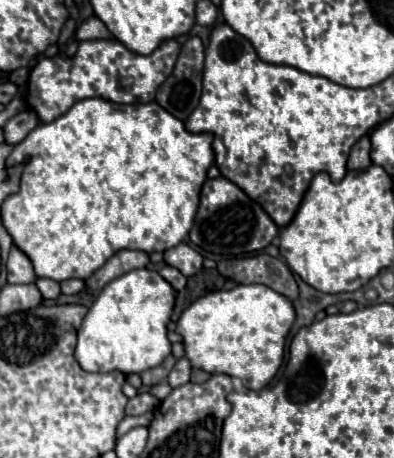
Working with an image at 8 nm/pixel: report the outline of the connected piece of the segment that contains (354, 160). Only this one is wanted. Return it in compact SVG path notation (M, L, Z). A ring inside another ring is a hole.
M364 137L364 139L360 139L352 147L350 157L348 157L348 169L354 171L354 169L366 169L366 167L370 167L372 161L370 161L370 155L368 153L370 153L370 139Z

